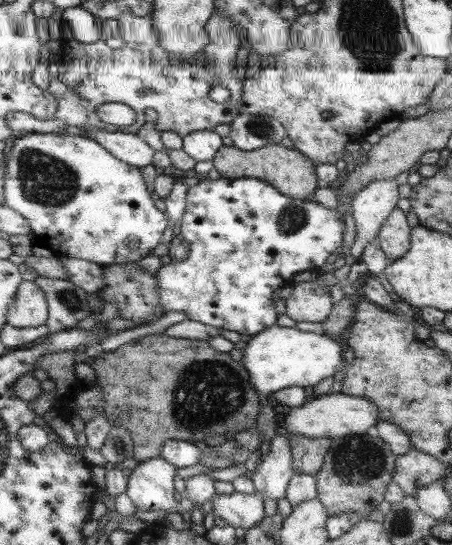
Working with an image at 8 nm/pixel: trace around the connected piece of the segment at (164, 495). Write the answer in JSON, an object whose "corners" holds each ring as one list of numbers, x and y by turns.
{"corners":[[157,457,138,463,129,472,127,496,133,500,138,510,164,511,183,514,199,507,188,498,175,499,175,483,173,479,177,468,163,457]]}

